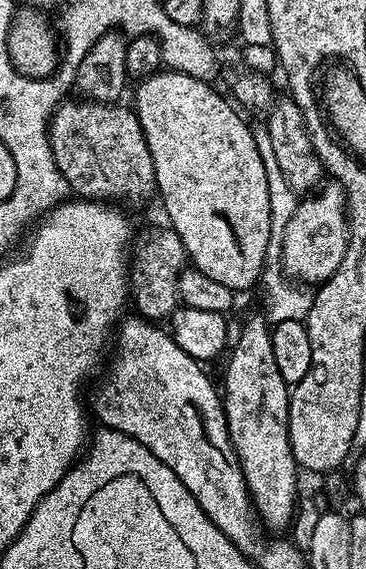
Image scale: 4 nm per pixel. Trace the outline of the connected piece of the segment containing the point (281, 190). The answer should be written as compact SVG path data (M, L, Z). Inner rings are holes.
M259 118L259 121L252 121L250 125L253 142L256 143L257 152L261 157L261 162L264 163L266 182L269 189L269 246L265 250L265 262L263 263L263 274L261 277L261 289L263 288L263 296L267 299L267 312L265 311L265 316L272 325L280 324L286 320L303 320L313 306L315 292L307 286L296 286L291 277L283 271L285 229L289 226L290 219L296 213L300 199L298 193L295 193L292 187L289 186L289 182L285 179L285 174L282 173L281 166L278 165L278 159L270 141L266 121Z

